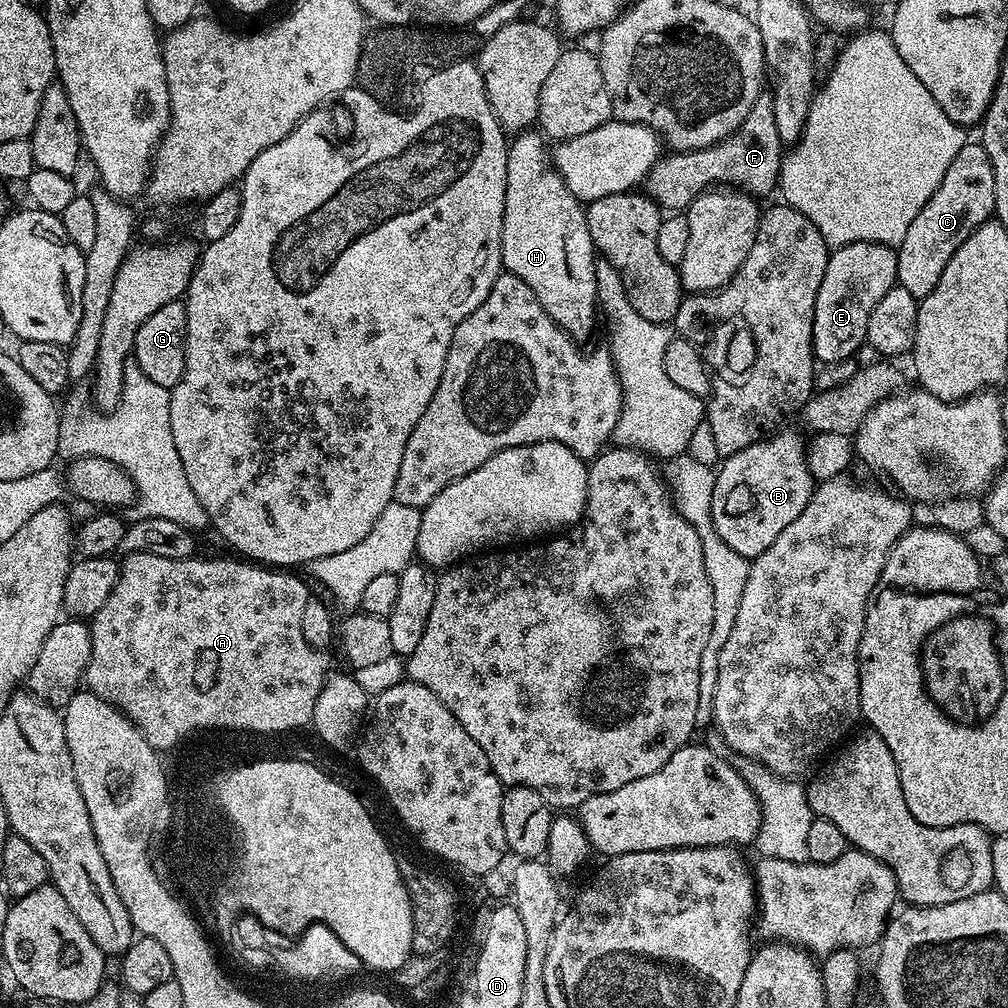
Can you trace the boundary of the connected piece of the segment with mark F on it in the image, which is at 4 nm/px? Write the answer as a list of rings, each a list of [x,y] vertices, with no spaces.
[[[761,94],[750,106],[750,114],[734,134],[710,148],[695,148],[689,152],[661,155],[643,180],[646,195],[664,210],[686,210],[702,193],[717,186],[743,190],[753,198],[777,191],[780,182],[782,145],[778,126],[774,126],[774,106],[771,95]]]

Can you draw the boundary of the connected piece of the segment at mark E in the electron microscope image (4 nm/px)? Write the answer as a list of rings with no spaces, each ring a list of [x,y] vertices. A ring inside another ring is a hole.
[[[854,242],[841,248],[831,249],[826,262],[826,274],[822,274],[822,286],[818,286],[818,302],[814,302],[814,334],[812,355],[821,365],[840,364],[848,360],[860,347],[865,347],[868,338],[870,314],[886,290],[897,287],[896,248],[874,242]]]

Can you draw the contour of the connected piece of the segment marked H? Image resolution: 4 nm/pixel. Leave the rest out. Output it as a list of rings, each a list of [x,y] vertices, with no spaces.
[[[525,130],[519,134],[513,135],[508,145],[508,157],[506,158],[506,210],[504,211],[504,221],[502,222],[500,262],[503,271],[514,274],[518,278],[522,278],[522,282],[526,282],[526,286],[530,286],[530,290],[534,290],[534,298],[538,298],[538,302],[542,302],[542,310],[546,310],[546,314],[550,314],[550,318],[554,323],[559,326],[567,336],[571,336],[572,339],[577,342],[584,342],[584,339],[595,330],[596,312],[598,316],[598,305],[596,303],[596,275],[594,274],[594,266],[598,259],[598,253],[592,246],[590,226],[586,226],[586,214],[584,210],[585,205],[577,200],[574,194],[570,194],[566,182],[560,177],[558,170],[552,164],[552,153],[550,151],[549,141],[536,130]]]

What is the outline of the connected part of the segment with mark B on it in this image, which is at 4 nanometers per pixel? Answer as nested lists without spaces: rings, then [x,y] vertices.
[[[784,431],[738,450],[716,472],[712,495],[714,530],[730,550],[749,558],[762,554],[806,510],[806,502],[812,497],[814,481],[804,457],[805,437],[800,437],[799,431]]]

